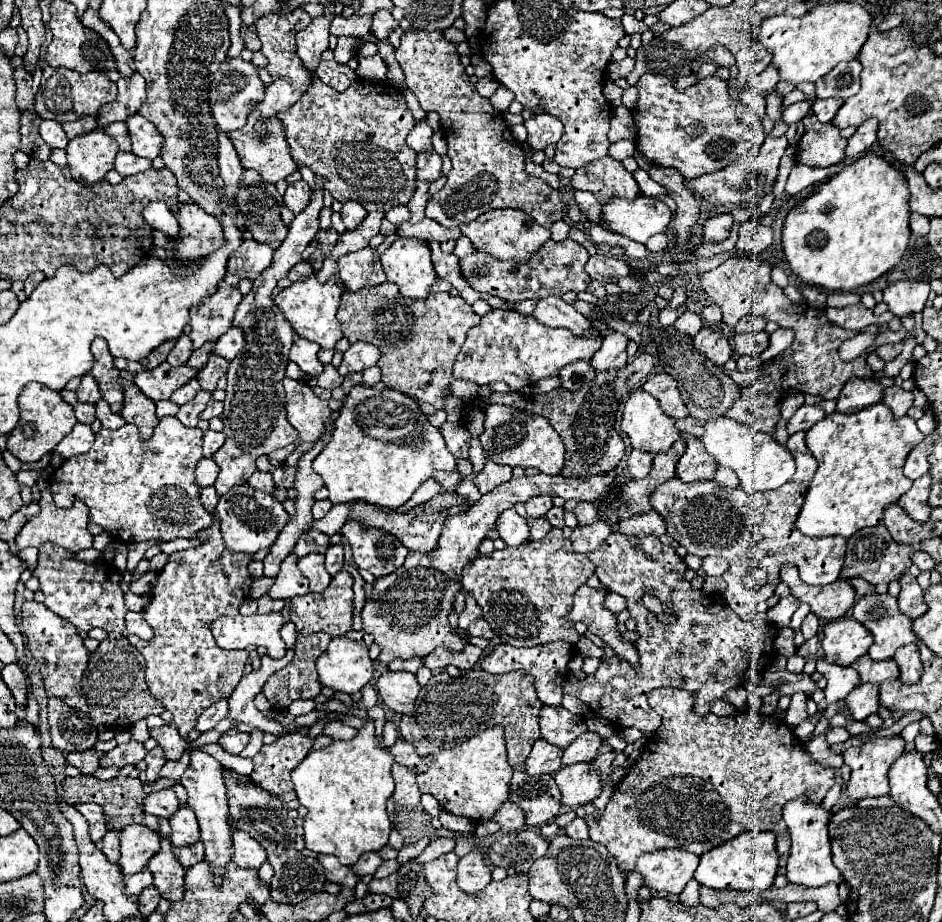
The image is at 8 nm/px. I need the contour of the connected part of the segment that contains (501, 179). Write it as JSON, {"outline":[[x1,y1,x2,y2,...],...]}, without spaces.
{"outline":[[413,28,411,32,403,34,399,47,395,50,395,58,403,70,407,88,417,96,421,108,425,112,437,112,439,114,441,132,443,132,447,146,449,146,447,156,453,162,453,168,447,174,445,186,427,202,427,208,425,208,427,218,437,220,445,228,459,226,463,222,471,222,477,216,481,216,489,210,495,210,495,208,519,208,519,210,527,212,531,218,535,218,535,222,541,224,543,228,551,228,553,222,565,218,563,210,567,210,567,206,561,198,561,192,553,190,541,178,529,176,525,172,525,154,521,150,521,144,513,138,509,124,505,122,503,114,499,110,495,110,487,98,477,94,475,86,469,82,469,76,465,74,465,68,459,62,459,54,457,54,455,44,447,42,443,38,441,30,425,32,425,30]]}

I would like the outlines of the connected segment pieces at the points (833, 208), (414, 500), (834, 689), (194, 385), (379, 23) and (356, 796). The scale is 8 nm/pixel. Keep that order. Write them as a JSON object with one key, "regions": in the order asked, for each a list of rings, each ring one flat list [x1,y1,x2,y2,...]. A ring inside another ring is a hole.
{"regions":[[[877,154,845,166,815,194,791,208,783,226,783,252,791,272,807,286,851,292,889,272,903,256,909,230,909,188,903,172]],[[429,478,416,490,416,492,406,504,398,509,393,509,392,511,401,513,408,512,415,506,442,492,442,487,434,479]],[[817,658,815,664,817,664,817,672,821,672,827,678,827,686,823,690,827,706,833,704,833,702,843,700,859,684,859,676,849,666,829,664,823,658]],[[191,378,191,382,187,382,187,384,183,384,181,388,177,388,175,392,173,392,173,396,171,396,171,402,175,402,175,404,185,404,185,402,189,402,197,392,201,390,201,386,199,386,199,382,197,382,197,378]],[[377,10,373,14,373,24,371,24,371,32,375,34,375,38,389,38,389,34,399,26,399,22,391,16,389,10]],[[367,718,363,728,357,730,355,738,349,742,331,742,327,748,321,748,317,752,311,752,291,774,291,780,295,784,297,800,301,806,305,806,309,812,305,816,303,828,305,828,305,846,319,854,333,854,337,856,345,866,351,866,357,862,357,858,363,852,369,850,381,850,387,844,391,824,387,818,385,804,389,796,393,794,393,778,391,778,391,766,395,758,387,748,381,748,375,734,375,720]]]}

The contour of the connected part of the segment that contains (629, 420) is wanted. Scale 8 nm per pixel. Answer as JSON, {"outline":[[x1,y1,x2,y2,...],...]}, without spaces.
{"outline":[[637,388,627,398,621,430,629,436,633,448,647,450,651,454,667,452,681,436,675,428,675,420,663,414,659,402,643,388]]}

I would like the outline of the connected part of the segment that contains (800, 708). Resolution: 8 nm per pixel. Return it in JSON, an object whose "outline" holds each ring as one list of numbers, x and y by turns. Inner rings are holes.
{"outline":[[803,692,795,694,795,702,791,702,789,708,787,708,787,712,785,712,785,724,787,726,797,726,799,722,803,722,807,718,805,700,807,700,807,696]]}

